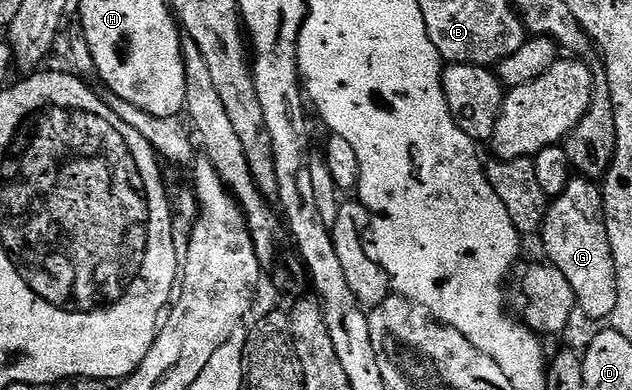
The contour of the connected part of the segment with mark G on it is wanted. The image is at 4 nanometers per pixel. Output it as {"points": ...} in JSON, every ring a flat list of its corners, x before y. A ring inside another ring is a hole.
{"points":[[576,176,569,179,562,193,555,195,547,212,544,212,540,227,542,246,551,267,558,271,570,282,572,293,575,295,577,309,583,311,592,320,607,321,611,317,616,302,616,278,612,270,612,251,608,235,604,229,604,201,599,187,585,177]]}

